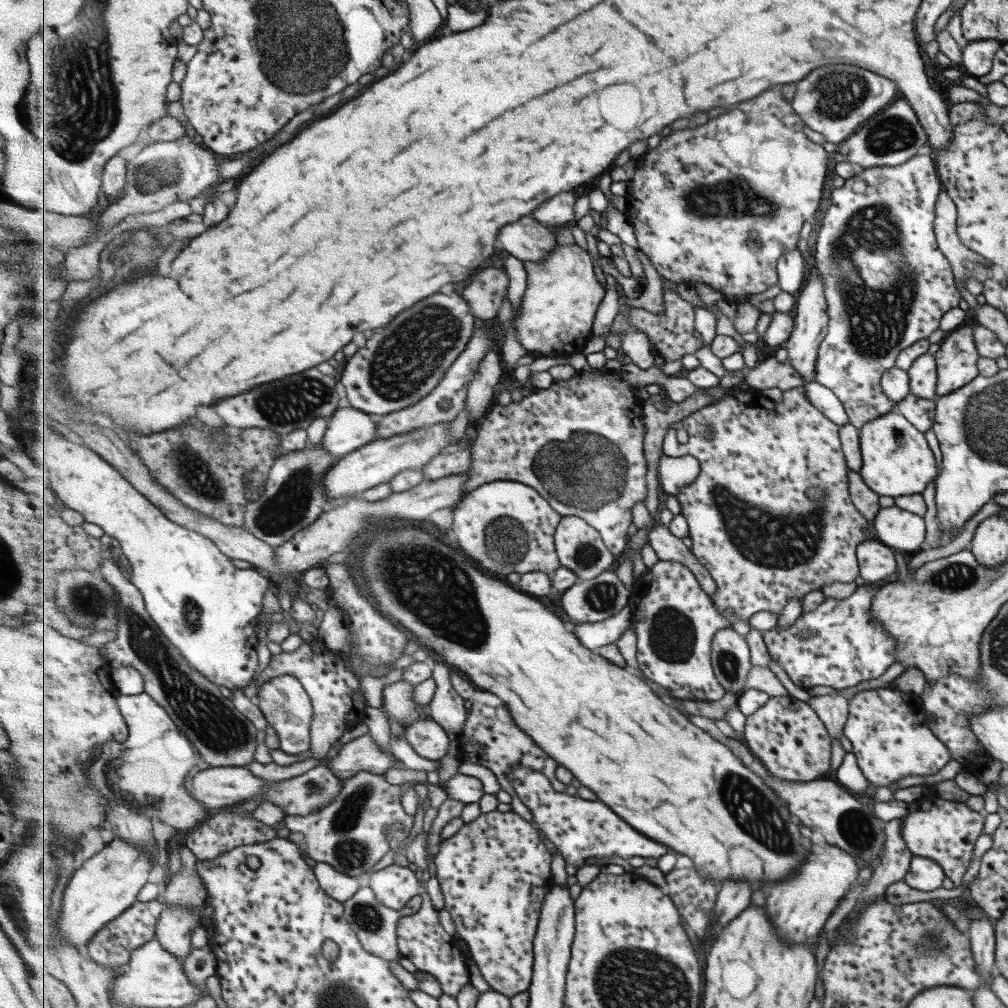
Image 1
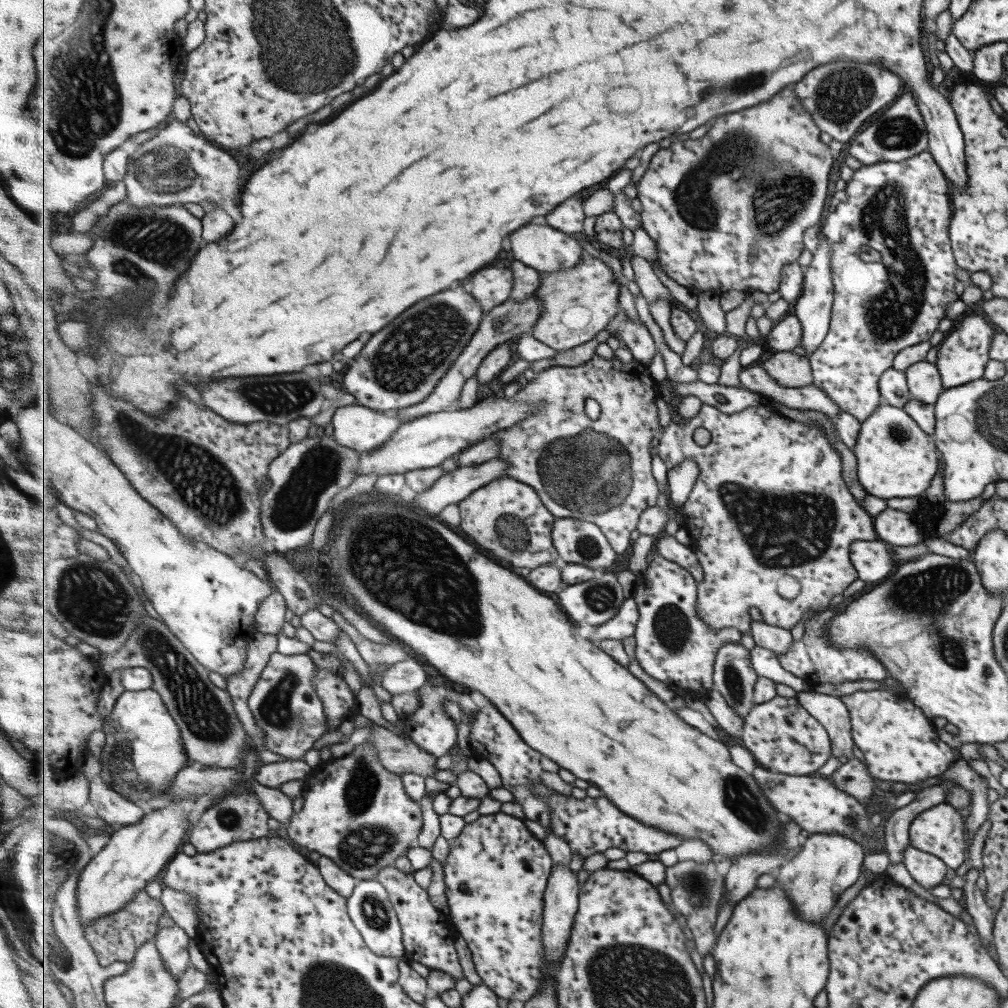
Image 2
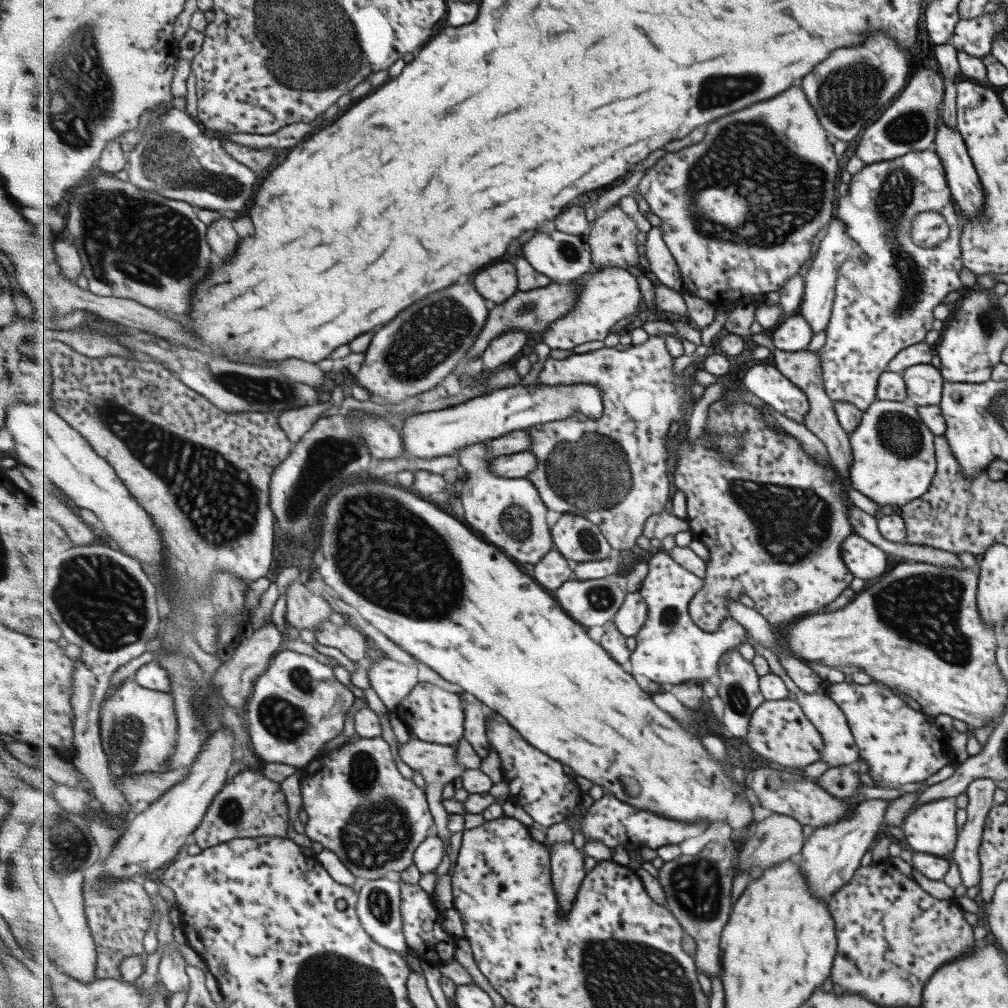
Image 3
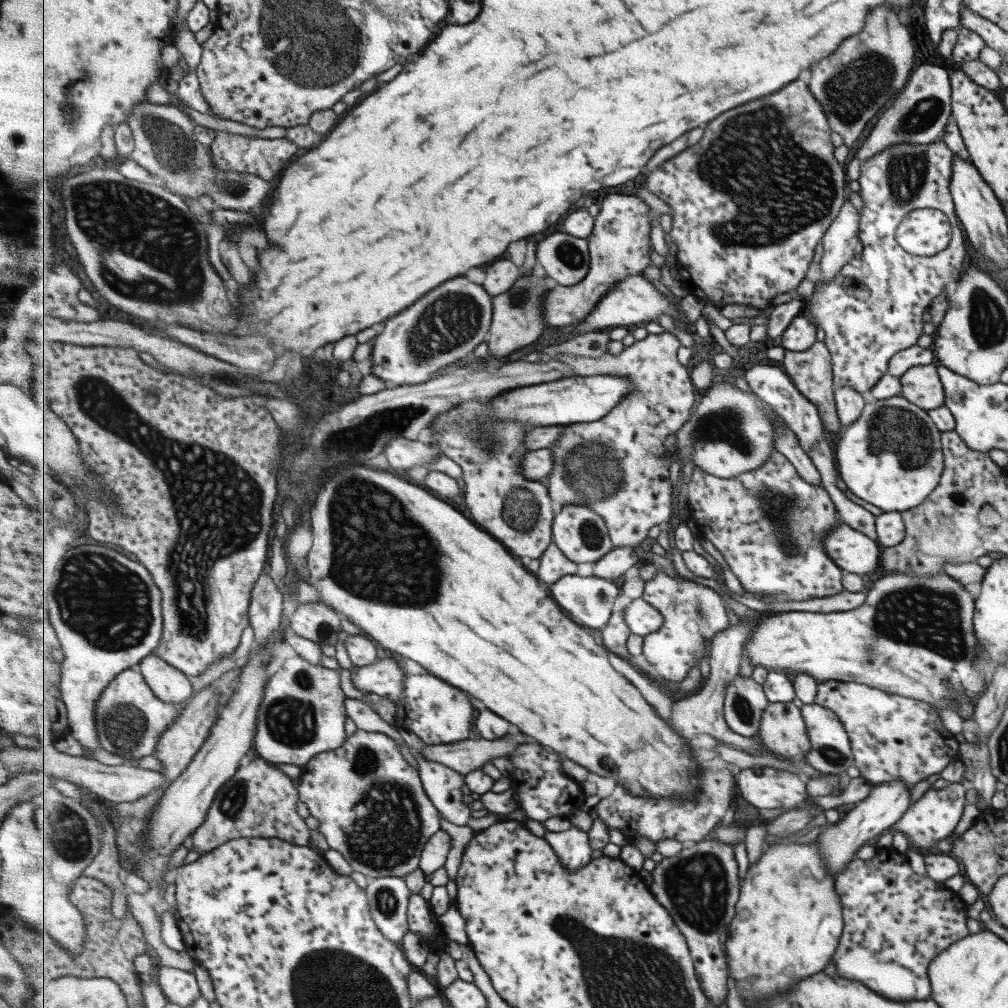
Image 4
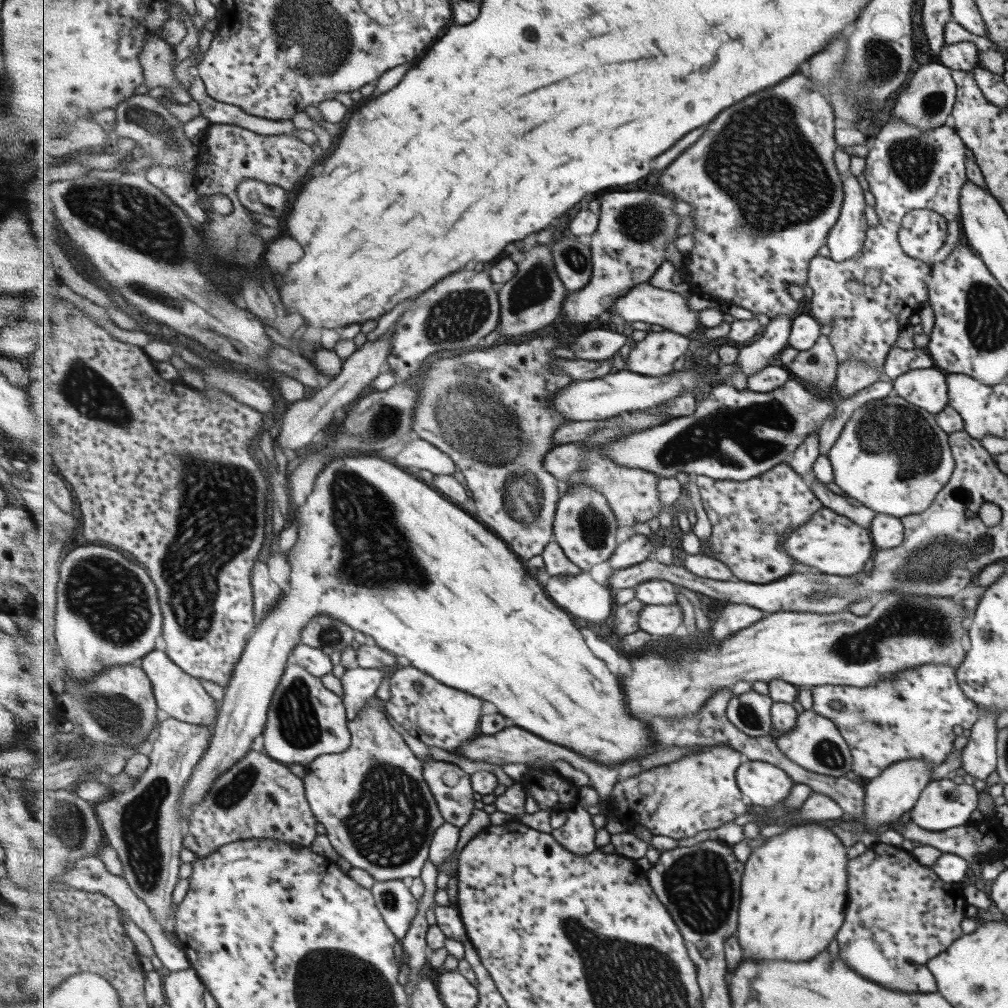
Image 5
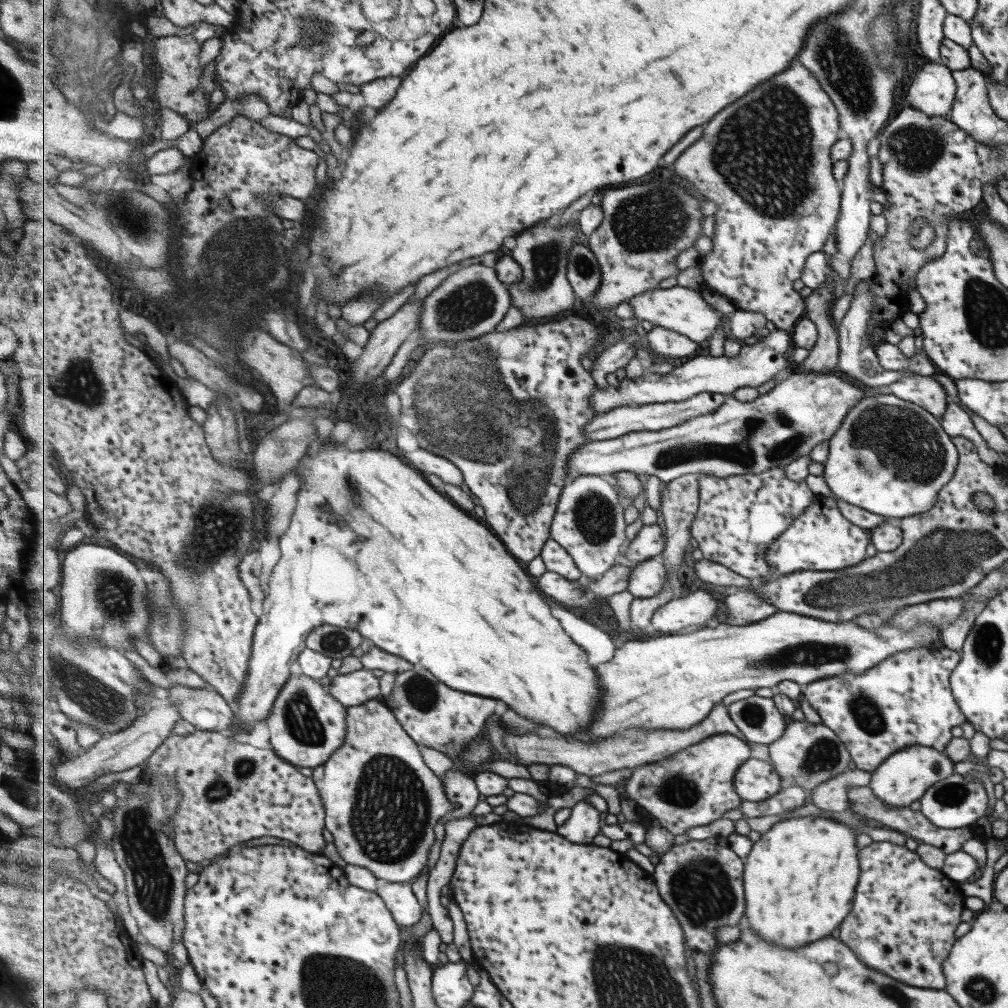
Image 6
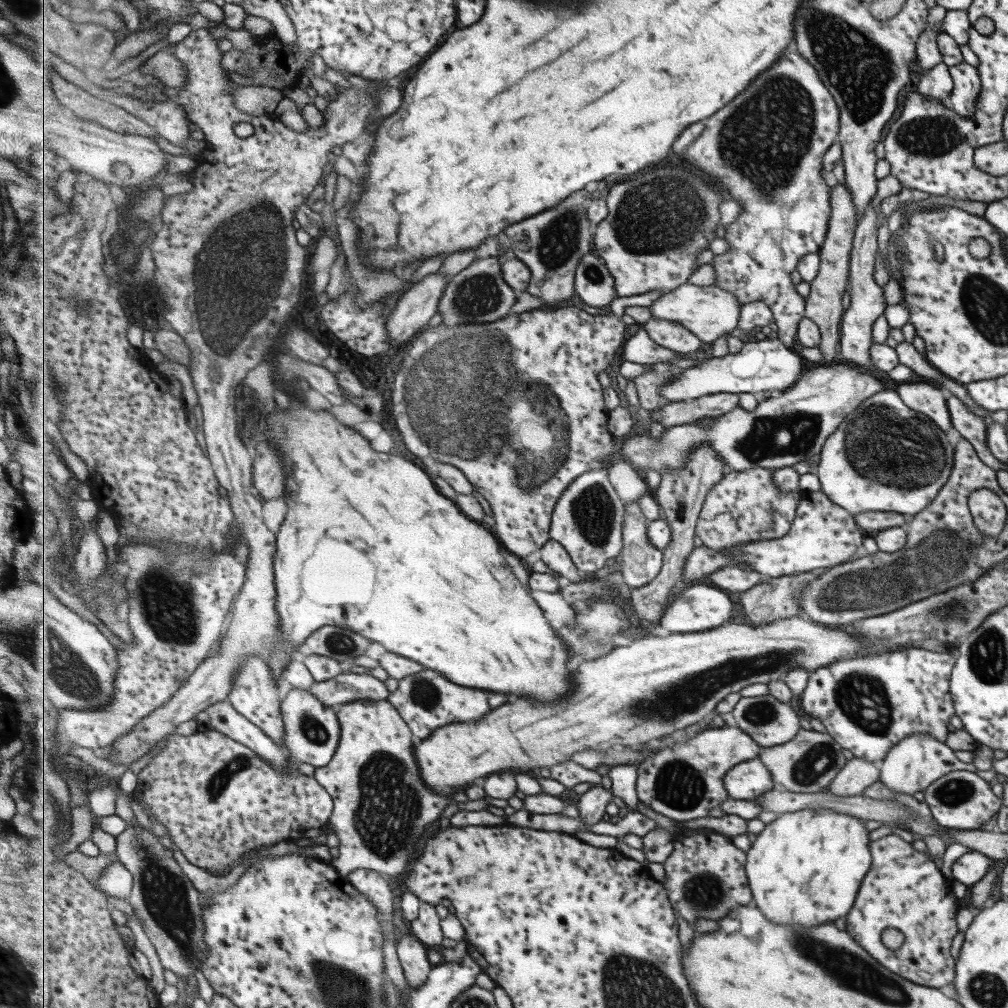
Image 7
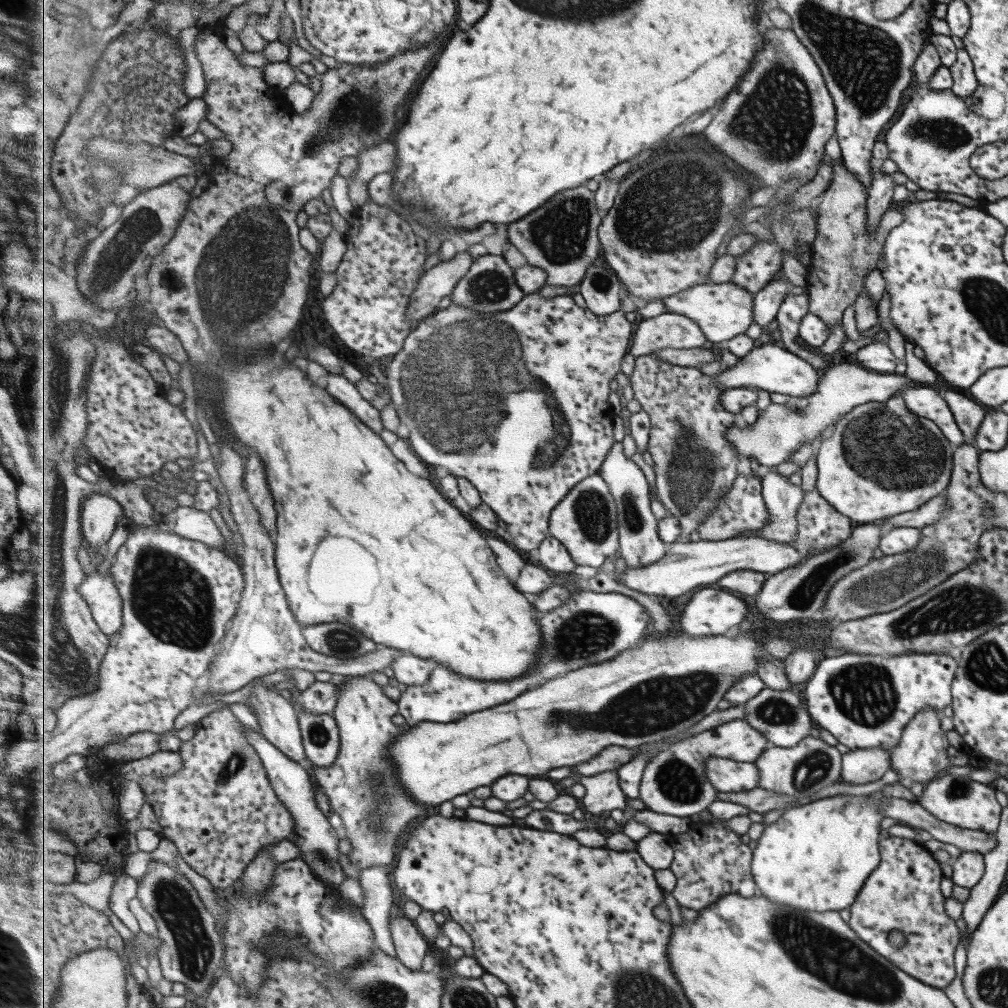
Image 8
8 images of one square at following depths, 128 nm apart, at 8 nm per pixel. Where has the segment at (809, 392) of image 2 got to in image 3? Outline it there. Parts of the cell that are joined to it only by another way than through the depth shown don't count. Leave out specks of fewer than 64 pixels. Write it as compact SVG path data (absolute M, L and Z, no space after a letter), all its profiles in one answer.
M763 362L753 365L741 380L761 400L803 424L803 417L808 412L807 397L775 365Z

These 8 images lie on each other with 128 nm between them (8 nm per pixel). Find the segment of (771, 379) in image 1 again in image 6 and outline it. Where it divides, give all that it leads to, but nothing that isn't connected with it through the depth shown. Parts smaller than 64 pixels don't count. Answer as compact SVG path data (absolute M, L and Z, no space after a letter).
M827 282L821 288L812 289L811 294L805 297L805 317L811 320L816 327L817 338L808 350L807 357L800 363L801 370L827 374L835 368L837 360L837 338L833 326L829 322L829 298L833 293L833 286Z

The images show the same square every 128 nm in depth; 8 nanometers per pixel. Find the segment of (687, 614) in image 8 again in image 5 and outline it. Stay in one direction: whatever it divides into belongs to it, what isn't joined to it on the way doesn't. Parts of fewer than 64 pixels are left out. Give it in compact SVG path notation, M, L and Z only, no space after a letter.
M679 604L645 605L639 615L641 630L658 638L669 638L680 633L683 624L683 612Z

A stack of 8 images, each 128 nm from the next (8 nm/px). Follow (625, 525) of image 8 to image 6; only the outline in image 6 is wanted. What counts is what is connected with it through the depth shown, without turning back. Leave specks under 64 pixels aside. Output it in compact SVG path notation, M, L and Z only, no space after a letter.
M660 557L632 566L628 590L634 598L654 598L666 590L667 568Z

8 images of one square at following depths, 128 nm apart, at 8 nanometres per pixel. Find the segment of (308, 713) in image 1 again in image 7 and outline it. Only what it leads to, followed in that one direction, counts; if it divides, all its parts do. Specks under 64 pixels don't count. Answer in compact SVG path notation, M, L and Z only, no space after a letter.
M293 687L281 701L281 716L285 722L285 747L297 766L305 765L309 770L327 766L340 745L341 723L337 708L325 705L311 689Z

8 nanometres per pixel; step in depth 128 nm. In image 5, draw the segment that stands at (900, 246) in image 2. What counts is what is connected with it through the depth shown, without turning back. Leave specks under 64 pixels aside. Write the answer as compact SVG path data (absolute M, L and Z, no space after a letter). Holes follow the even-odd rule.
M900 119L889 120L883 125L878 134L870 140L871 146L865 157L863 176L867 181L868 192L873 195L875 203L873 210L877 215L877 224L868 226L865 231L865 240L860 250L861 256L853 257L843 262L833 262L829 257L817 255L809 262L808 278L806 285L812 290L812 295L807 298L806 314L811 316L817 324L831 326L827 338L837 352L837 360L865 360L867 366L882 372L883 360L891 346L895 345L897 334L909 324L909 318L917 315L919 306L927 302L927 280L931 272L931 264L943 262L953 248L959 246L963 240L959 218L959 188L967 182L965 177L965 155L970 151L963 146L954 128L946 125L929 128L921 132L917 126L904 124ZM929 209L945 219L947 223L947 236L941 248L937 250L931 262L923 262L909 258L897 240L897 231L901 219L909 210Z

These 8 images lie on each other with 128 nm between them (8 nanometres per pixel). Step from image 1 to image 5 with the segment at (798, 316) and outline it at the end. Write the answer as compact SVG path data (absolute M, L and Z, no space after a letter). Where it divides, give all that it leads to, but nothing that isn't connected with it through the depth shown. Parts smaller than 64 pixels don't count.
M847 173L845 177L844 204L841 205L840 217L837 218L836 225L832 226L828 241L825 242L829 258L833 262L855 257L862 249L868 227L863 216L863 192L854 176Z

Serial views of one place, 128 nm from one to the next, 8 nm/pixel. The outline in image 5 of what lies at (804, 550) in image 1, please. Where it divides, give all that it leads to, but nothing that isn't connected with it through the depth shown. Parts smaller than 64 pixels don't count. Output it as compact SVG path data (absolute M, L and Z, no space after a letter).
M781 463L745 482L722 481L705 475L697 475L696 483L702 506L712 524L712 536L707 541L713 553L709 554L731 568L737 580L763 585L781 581L793 572L801 571L801 565L784 550L786 542L797 530L805 526L817 510L823 508L813 495L805 477L793 469L790 463Z

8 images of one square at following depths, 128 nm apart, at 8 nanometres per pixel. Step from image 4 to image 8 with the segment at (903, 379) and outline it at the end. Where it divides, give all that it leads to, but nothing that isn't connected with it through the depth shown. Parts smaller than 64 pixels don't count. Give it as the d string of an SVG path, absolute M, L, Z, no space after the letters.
M919 386L907 387L903 392L899 392L902 395L903 402L905 402L905 408L909 412L917 414L917 416L934 422L951 444L961 445L963 436L959 428L957 428L943 397L937 395L937 392L931 390L929 386Z

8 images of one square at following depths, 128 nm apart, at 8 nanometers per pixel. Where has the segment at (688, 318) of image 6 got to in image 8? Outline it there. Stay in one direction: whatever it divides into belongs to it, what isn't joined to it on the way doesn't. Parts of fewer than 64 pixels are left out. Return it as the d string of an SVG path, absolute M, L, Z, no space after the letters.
M732 281L714 284L707 282L695 285L683 292L663 299L665 313L679 314L689 318L705 332L709 342L726 342L743 334L753 323L753 303L755 294L733 284Z

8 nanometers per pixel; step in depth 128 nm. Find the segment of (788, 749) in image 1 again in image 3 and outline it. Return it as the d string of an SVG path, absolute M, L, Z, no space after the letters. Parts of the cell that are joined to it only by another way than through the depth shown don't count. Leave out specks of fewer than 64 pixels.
M794 697L787 699L766 700L751 717L749 734L745 738L748 746L766 760L776 762L781 766L805 768L821 758L823 739L813 723L807 720L805 714Z

